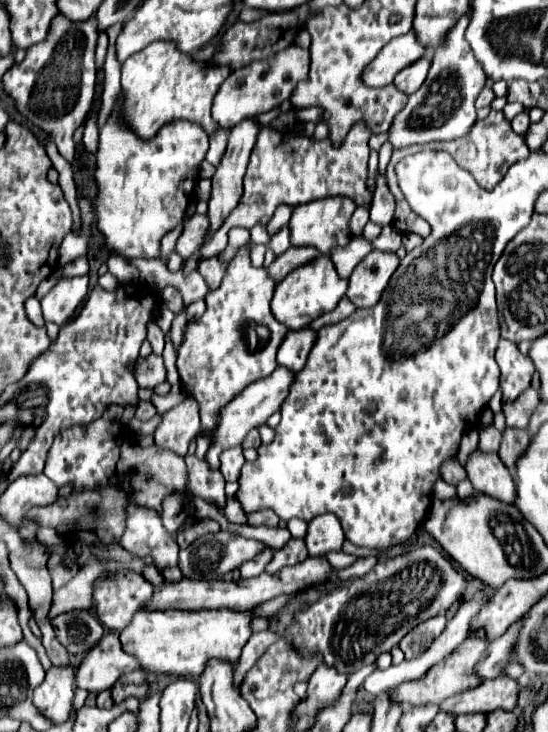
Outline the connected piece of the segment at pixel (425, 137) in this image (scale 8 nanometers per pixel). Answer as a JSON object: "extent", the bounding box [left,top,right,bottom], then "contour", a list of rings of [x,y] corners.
{"extent":[386,11,486,149],"contour":[[[472,11],[462,15],[456,27],[452,27],[444,37],[444,43],[434,47],[432,65],[426,81],[416,93],[408,95],[406,107],[394,117],[386,139],[394,149],[404,149],[410,145],[424,145],[434,141],[454,141],[468,135],[468,131],[476,123],[474,101],[486,85],[486,73],[464,39],[470,15]]]}

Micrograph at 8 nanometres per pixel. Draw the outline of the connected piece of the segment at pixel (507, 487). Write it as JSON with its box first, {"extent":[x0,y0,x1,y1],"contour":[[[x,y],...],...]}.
{"extent":[466,449,516,503],"contour":[[[474,449],[468,457],[466,473],[474,489],[492,495],[500,501],[512,503],[512,495],[516,487],[512,483],[510,471],[500,461],[498,453],[484,453],[480,449]]]}

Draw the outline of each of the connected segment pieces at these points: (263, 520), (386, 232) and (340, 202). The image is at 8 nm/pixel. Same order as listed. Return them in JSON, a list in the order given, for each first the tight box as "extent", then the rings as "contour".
[{"extent":[248,509,280,527],"contour":[[[262,509],[262,511],[256,511],[256,513],[248,515],[248,523],[254,525],[254,527],[260,527],[260,525],[266,525],[266,527],[278,527],[280,517],[278,517],[272,509]]]},{"extent":[372,227,402,253],"contour":[[[384,227],[382,233],[378,235],[378,239],[372,241],[372,245],[374,245],[374,249],[396,253],[396,249],[402,245],[402,235],[394,227]]]},{"extent":[290,195,354,253],"contour":[[[336,195],[336,197],[324,197],[324,199],[316,199],[312,203],[302,203],[294,209],[292,219],[290,219],[290,239],[292,245],[300,247],[300,245],[310,245],[320,249],[322,253],[328,253],[334,245],[344,245],[350,239],[350,231],[348,231],[348,219],[354,211],[354,203],[348,197]]]}]

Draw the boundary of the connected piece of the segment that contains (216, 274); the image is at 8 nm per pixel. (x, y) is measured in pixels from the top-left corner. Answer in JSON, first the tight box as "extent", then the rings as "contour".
{"extent":[200,257,228,291],"contour":[[[216,257],[206,259],[206,261],[200,263],[200,273],[204,275],[206,283],[210,285],[210,291],[216,289],[216,287],[222,283],[226,271],[228,271],[228,263],[224,263],[224,261],[216,259]]]}

